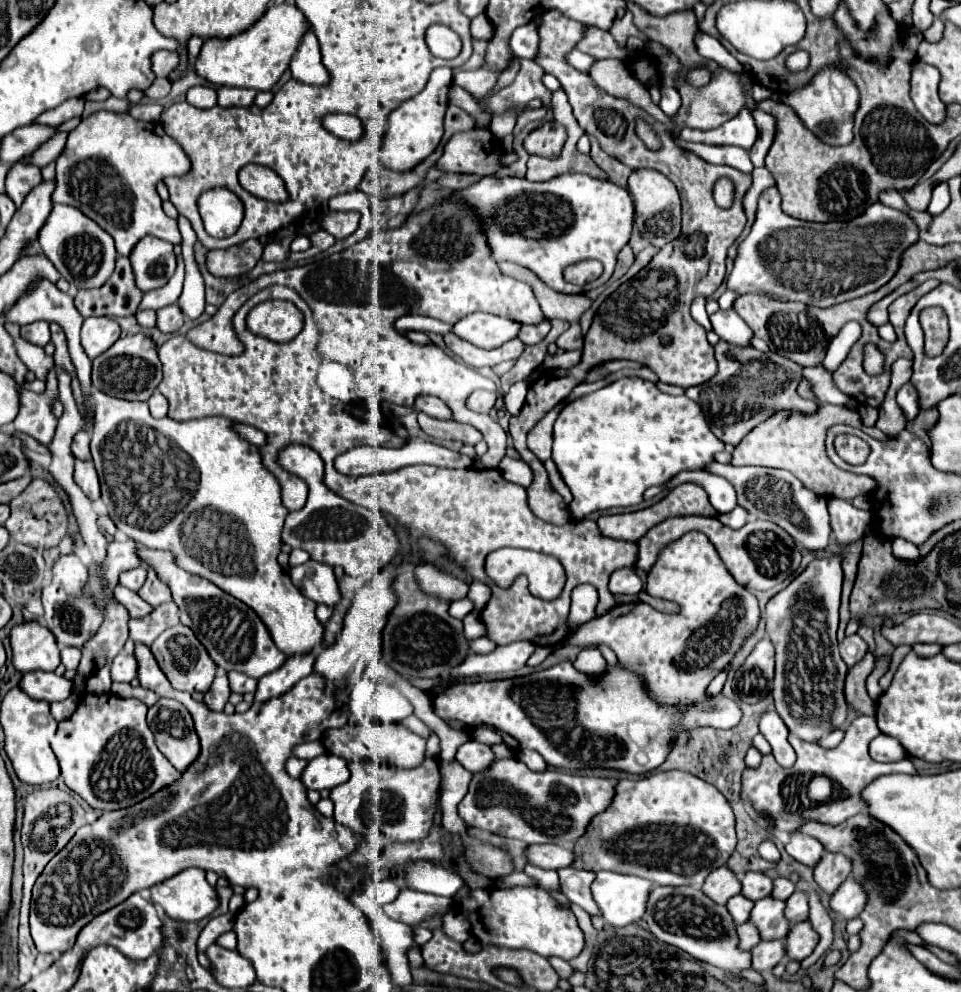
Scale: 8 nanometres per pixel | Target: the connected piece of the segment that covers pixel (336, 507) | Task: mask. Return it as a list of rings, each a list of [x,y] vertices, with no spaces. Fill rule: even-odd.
[[[287,446],[285,452],[279,454],[279,464],[303,478],[309,486],[307,504],[297,510],[289,512],[285,526],[283,526],[283,542],[291,548],[301,548],[311,554],[313,560],[325,562],[329,566],[343,566],[345,574],[349,576],[363,576],[375,574],[383,566],[387,566],[395,554],[399,552],[399,536],[387,524],[385,518],[375,518],[363,506],[357,506],[333,490],[329,490],[323,482],[323,460],[319,454],[305,446]]]

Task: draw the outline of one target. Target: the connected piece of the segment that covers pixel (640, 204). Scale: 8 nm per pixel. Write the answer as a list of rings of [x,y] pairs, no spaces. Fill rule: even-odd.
[[[635,170],[629,176],[629,192],[635,198],[635,210],[637,210],[637,226],[641,234],[657,248],[663,248],[671,240],[675,240],[681,234],[681,202],[679,192],[673,186],[673,182],[663,176],[657,170]]]

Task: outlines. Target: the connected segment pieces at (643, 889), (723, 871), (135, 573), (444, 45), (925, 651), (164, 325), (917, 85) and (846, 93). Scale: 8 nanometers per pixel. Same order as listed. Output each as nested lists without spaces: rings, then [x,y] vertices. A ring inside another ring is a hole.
[[[609,870],[597,872],[597,878],[591,886],[593,898],[601,908],[605,922],[615,928],[627,926],[643,918],[651,888],[651,880]]]
[[[725,864],[721,868],[715,868],[703,888],[701,888],[711,900],[715,900],[717,904],[727,904],[727,900],[735,894],[741,894],[741,882],[739,878],[733,874],[731,868],[727,868]]]
[[[133,568],[129,572],[121,572],[119,584],[133,590],[133,592],[137,592],[143,586],[145,578],[147,578],[147,568]]]
[[[433,24],[427,28],[425,42],[427,42],[429,50],[439,58],[455,58],[461,52],[459,36],[441,24]]]
[[[915,644],[913,652],[917,652],[919,656],[935,656],[943,650],[941,644]]]
[[[177,304],[157,310],[157,328],[161,332],[177,332],[183,326],[183,312]]]
[[[915,61],[911,78],[911,98],[915,108],[931,124],[941,124],[945,120],[945,104],[939,100],[937,84],[939,84],[939,72],[935,67],[928,65],[923,68],[922,62]]]
[[[825,66],[803,88],[781,96],[781,102],[791,106],[805,128],[811,130],[821,142],[845,146],[853,140],[853,116],[859,108],[859,90],[845,70],[837,66]]]

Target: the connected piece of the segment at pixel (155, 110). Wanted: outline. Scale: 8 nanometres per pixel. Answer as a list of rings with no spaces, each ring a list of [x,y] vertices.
[[[135,104],[129,114],[135,118],[135,120],[145,120],[145,122],[159,122],[161,118],[161,112],[163,112],[163,106],[161,104]]]

